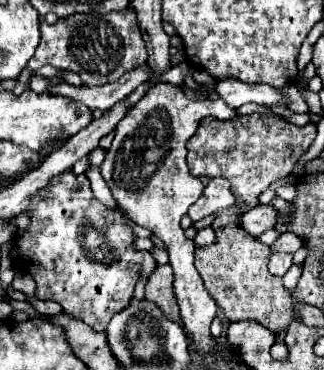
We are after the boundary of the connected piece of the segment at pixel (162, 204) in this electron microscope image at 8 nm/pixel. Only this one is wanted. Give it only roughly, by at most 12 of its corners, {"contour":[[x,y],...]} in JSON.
{"contour":[[157,83],[101,163],[113,199],[165,241],[187,335],[213,353],[217,305],[179,221],[203,195],[187,145],[223,99]]}

